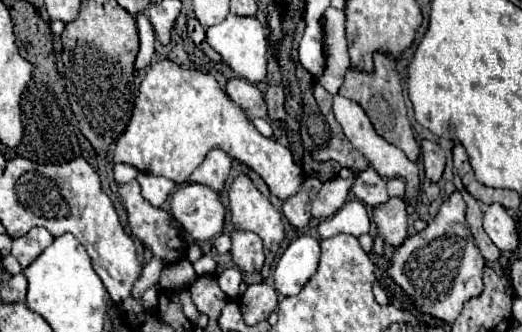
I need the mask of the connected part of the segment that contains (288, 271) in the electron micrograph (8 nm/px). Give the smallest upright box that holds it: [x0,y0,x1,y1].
[275,235,319,295]

